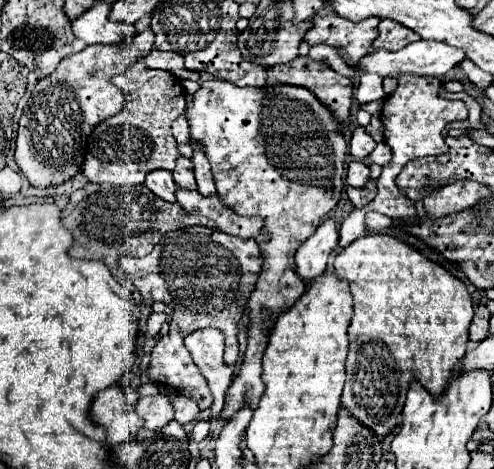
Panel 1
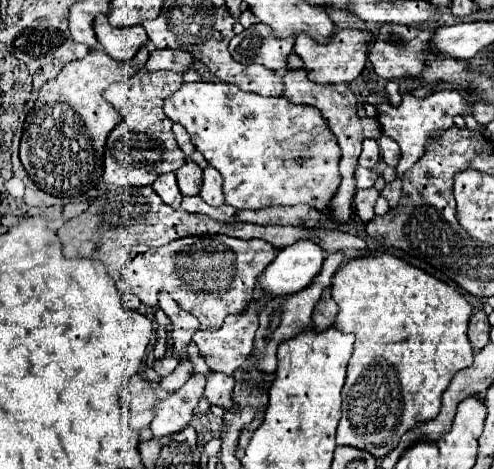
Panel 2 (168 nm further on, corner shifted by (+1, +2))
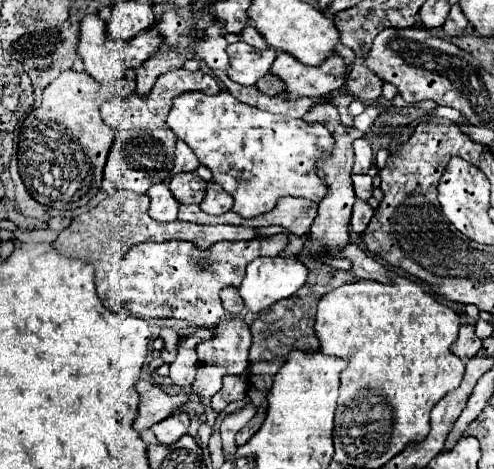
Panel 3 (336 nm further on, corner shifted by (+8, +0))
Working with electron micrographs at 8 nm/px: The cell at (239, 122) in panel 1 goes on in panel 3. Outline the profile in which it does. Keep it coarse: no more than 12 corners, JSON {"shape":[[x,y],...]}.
{"shape":[[184,92],[166,122],[242,218],[320,202],[320,122]]}

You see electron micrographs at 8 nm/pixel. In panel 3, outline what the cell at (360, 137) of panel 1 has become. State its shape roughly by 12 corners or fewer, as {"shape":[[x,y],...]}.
{"shape":[[366,138],[354,142],[354,174],[366,174],[374,160]]}

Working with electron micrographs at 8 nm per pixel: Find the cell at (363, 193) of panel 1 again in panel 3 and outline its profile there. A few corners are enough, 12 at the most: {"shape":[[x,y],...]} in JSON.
{"shape":[[356,198],[352,210],[352,230],[362,234],[374,208]]}

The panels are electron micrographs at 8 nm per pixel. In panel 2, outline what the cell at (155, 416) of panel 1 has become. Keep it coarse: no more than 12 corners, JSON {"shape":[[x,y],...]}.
{"shape":[[205,376],[189,378],[159,400],[153,436],[181,432],[205,390]]}

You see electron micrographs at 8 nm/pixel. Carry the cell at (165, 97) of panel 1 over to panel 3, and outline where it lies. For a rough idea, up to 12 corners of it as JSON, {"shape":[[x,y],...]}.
{"shape":[[202,70],[162,74],[144,96],[100,106],[116,130],[104,178],[148,192],[174,164],[172,98],[218,94]]}

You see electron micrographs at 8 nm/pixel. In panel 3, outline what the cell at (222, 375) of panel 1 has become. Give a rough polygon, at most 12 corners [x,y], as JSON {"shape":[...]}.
{"shape":[[222,320],[196,346],[200,364],[240,376],[252,344],[244,320]]}

